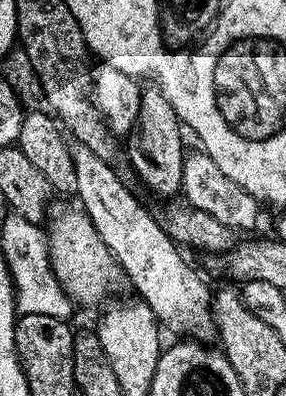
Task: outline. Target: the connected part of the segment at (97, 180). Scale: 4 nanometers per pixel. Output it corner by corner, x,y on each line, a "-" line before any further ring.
74,143
71,148
75,178
79,182
75,193
79,198
80,207
89,215
89,220
95,226
99,238
113,253
117,263
121,265
122,273
127,280
137,287
136,295
144,300
147,306
157,315
158,321
170,324
181,332
190,332
190,337
198,341
208,341
209,335
215,332
215,313
211,307
211,288
201,281
201,276
193,272
193,268
181,257
182,249
161,228
160,219
153,216
137,201
137,196
117,177
115,169
109,165
110,161
104,156
95,154
86,144

